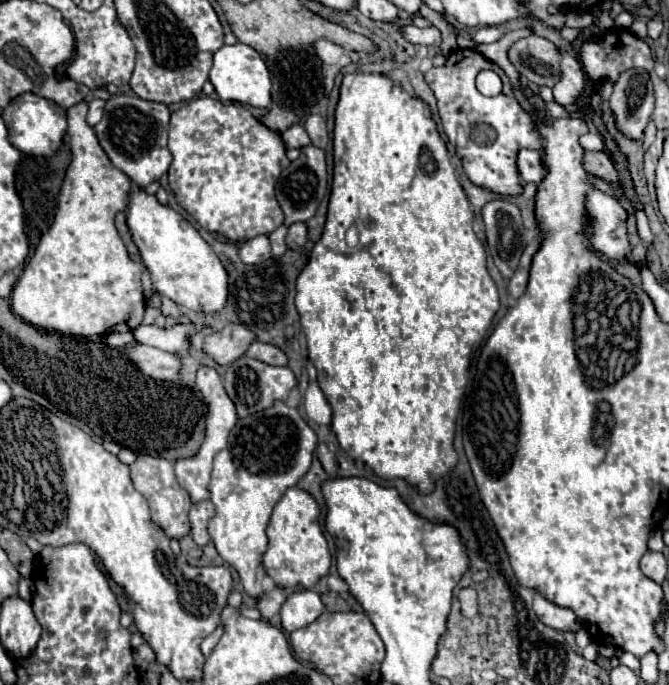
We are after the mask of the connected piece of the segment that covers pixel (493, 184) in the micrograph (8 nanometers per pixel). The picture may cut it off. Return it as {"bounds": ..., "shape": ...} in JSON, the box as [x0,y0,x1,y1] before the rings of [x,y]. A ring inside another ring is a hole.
{"bounds":[425,50,543,198],"shape":[[[455,50],[447,58],[445,66],[431,68],[429,72],[425,72],[425,82],[437,98],[439,118],[449,142],[455,144],[459,126],[463,126],[463,130],[469,132],[467,148],[457,148],[457,156],[461,158],[463,170],[469,176],[469,180],[475,186],[481,186],[505,198],[521,196],[523,180],[517,170],[517,152],[521,148],[541,150],[543,138],[539,136],[533,120],[517,104],[505,72],[493,62],[489,62],[485,56],[481,56],[477,50]],[[481,70],[493,70],[501,76],[503,92],[499,96],[487,98],[475,88],[475,78]]]}

